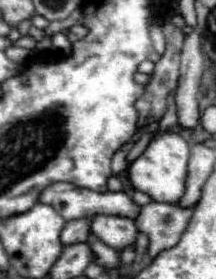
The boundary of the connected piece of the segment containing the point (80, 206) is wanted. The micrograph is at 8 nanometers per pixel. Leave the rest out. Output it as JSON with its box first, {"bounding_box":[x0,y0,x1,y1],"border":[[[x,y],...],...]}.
{"bounding_box":[40,183,140,221],"border":[[[54,183],[40,193],[40,203],[54,207],[66,221],[92,215],[120,215],[136,219],[140,205],[126,193],[96,193],[72,183]]]}

